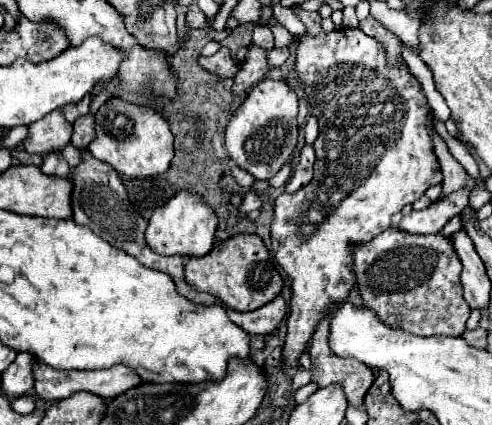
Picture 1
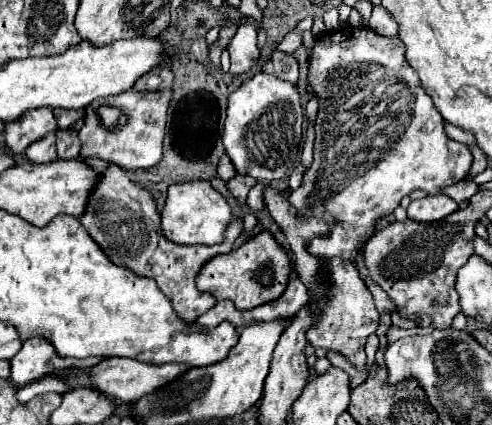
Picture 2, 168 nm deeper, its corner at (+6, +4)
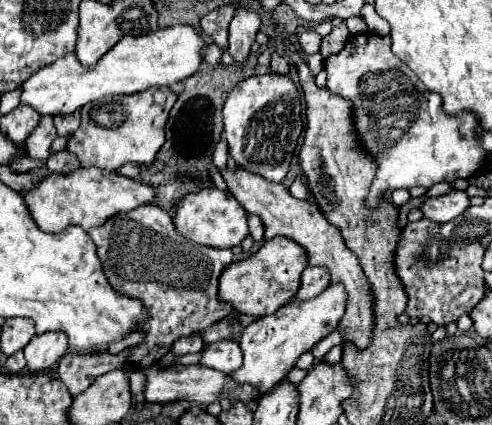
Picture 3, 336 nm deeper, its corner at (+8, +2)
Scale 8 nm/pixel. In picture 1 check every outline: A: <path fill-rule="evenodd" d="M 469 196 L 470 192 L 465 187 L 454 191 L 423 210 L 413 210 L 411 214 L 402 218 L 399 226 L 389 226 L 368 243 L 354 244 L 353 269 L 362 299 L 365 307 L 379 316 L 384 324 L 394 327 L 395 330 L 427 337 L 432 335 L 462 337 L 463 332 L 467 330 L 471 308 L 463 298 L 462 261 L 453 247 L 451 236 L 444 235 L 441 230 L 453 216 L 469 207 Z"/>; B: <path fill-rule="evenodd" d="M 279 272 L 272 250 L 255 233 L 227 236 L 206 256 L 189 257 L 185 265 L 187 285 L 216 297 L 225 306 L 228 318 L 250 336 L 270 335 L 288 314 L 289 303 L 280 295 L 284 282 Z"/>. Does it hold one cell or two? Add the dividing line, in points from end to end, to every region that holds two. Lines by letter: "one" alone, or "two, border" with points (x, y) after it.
A: two, border (398, 227), (411, 233), (440, 232)
B: two, border (279, 295), (250, 311), (238, 311), (231, 307), (225, 307)

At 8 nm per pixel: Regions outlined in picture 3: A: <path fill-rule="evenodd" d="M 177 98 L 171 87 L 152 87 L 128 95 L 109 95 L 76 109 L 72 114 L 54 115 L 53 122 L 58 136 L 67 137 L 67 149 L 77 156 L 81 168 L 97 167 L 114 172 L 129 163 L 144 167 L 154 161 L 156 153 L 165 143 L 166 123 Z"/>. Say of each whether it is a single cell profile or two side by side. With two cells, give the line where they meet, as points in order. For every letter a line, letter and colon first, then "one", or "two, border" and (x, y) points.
A: two, border (81, 109), (79, 125), (67, 137)

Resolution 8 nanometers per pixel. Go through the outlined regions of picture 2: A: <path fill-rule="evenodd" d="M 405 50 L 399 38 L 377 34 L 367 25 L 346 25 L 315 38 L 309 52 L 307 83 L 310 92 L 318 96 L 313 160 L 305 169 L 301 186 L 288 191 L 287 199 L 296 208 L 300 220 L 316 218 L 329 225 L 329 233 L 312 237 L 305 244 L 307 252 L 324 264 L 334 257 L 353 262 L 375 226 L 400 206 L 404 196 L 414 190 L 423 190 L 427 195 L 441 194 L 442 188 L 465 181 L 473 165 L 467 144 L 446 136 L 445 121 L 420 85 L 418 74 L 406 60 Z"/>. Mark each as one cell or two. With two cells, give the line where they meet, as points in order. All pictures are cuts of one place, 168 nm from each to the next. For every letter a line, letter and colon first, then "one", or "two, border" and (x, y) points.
A: one

